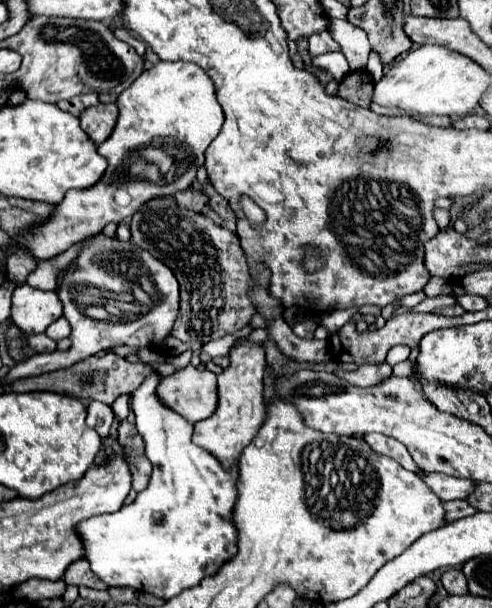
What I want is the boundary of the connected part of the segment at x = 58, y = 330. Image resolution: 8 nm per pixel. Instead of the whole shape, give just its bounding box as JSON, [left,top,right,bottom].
[45,316,69,341]

